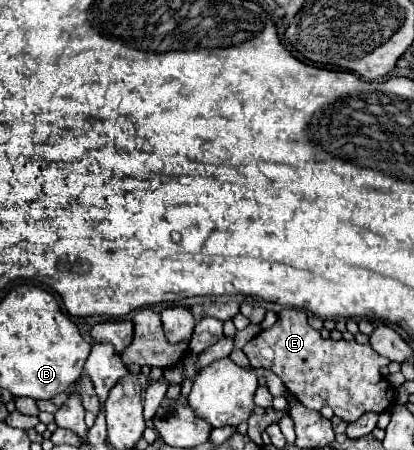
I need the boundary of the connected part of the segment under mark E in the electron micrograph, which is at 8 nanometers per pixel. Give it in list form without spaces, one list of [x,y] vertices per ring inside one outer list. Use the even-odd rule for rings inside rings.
[[[280,311],[276,325],[264,329],[250,343],[246,343],[244,353],[252,367],[274,371],[304,407],[320,411],[324,405],[328,405],[334,415],[346,423],[356,421],[364,413],[388,411],[394,405],[394,399],[390,397],[390,383],[384,381],[380,373],[380,369],[390,361],[378,355],[368,343],[360,345],[344,339],[322,339],[320,331],[308,325],[304,311]]]

